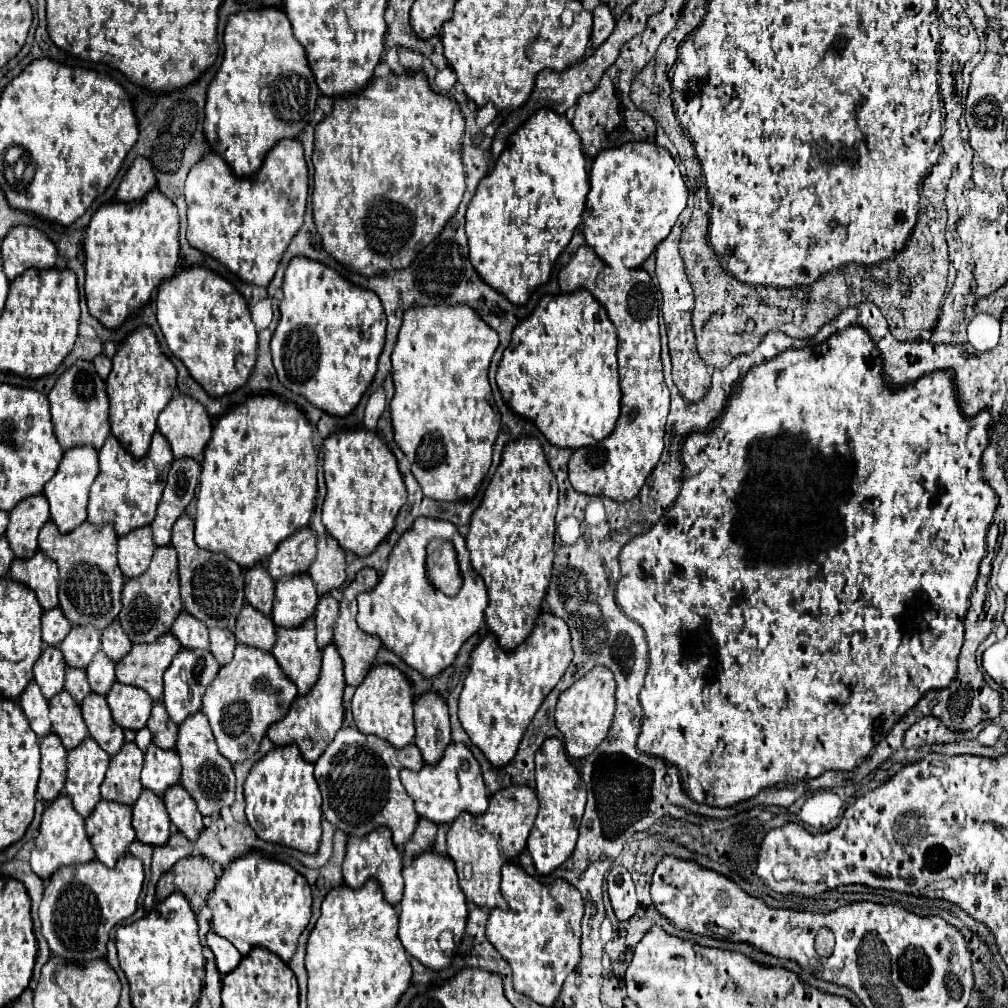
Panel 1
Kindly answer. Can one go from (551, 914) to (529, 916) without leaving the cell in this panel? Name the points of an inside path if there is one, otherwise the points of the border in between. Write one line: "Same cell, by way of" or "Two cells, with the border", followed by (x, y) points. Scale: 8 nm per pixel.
Same cell, by way of (550, 916)

